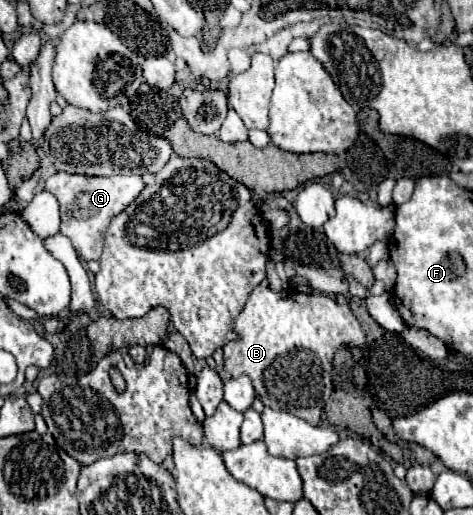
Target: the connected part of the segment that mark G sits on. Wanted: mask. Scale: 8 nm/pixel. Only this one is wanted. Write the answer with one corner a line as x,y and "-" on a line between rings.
55,172
45,180
45,190
57,196
61,204
61,232
71,238
77,254
83,260
99,260
103,250
105,226
111,218
125,210
145,188
139,174
115,174
115,176
85,176

